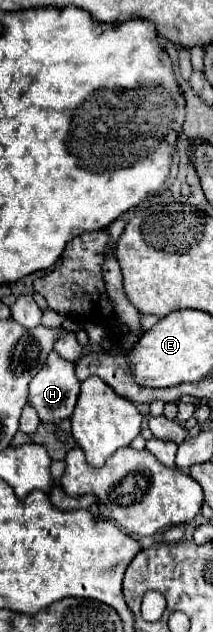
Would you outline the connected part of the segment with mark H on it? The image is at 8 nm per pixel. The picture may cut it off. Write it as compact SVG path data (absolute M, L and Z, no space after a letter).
M51 351L47 363L29 383L29 405L35 407L41 421L69 419L79 397L79 385L73 363Z

